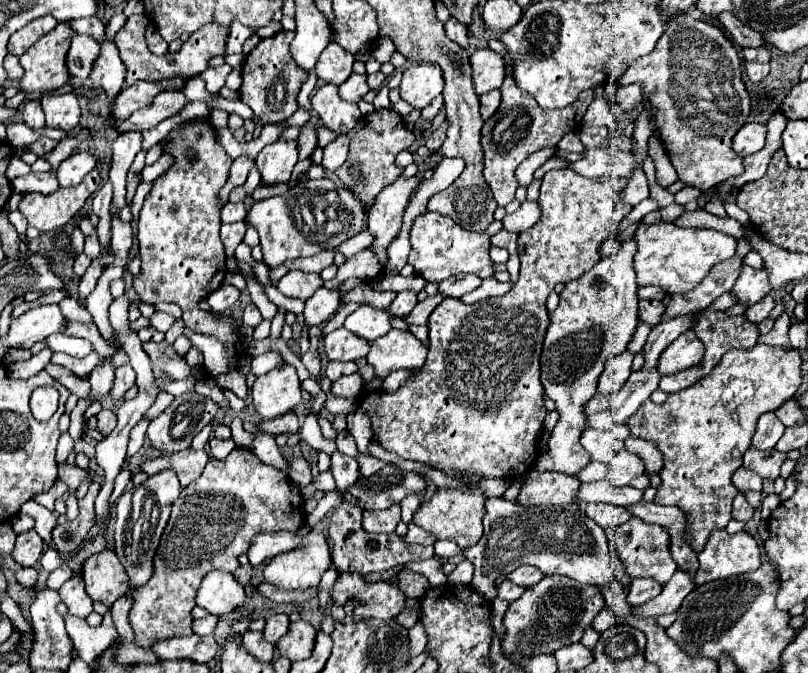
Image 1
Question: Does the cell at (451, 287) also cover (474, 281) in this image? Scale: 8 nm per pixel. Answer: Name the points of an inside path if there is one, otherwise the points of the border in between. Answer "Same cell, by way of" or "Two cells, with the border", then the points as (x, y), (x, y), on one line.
Same cell, by way of (462, 288)

